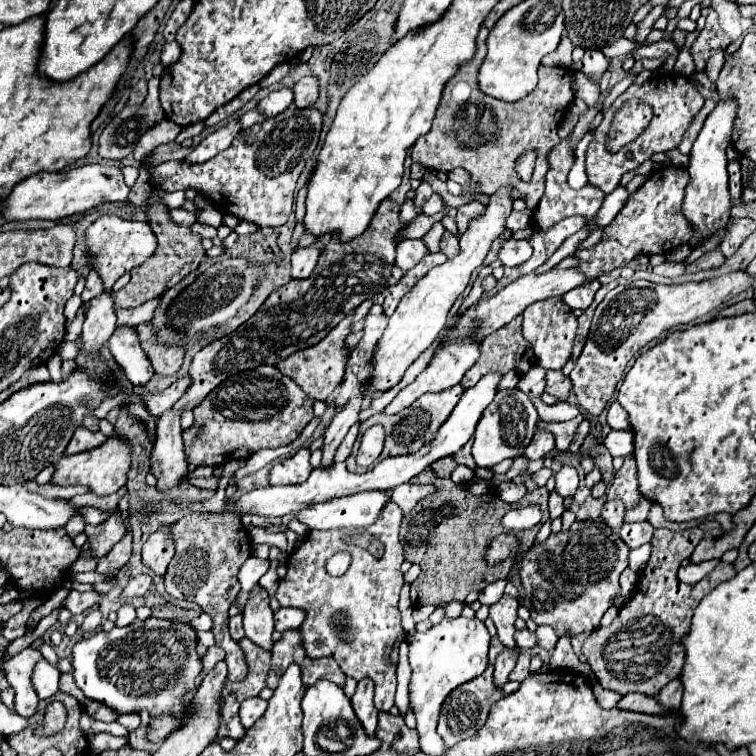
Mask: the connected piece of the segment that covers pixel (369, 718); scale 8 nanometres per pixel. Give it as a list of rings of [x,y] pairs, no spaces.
[[[363,679],[357,683],[357,691],[351,699],[353,711],[357,715],[357,719],[361,721],[367,737],[375,737],[375,729],[377,729],[377,709],[373,705],[373,681],[371,679]]]

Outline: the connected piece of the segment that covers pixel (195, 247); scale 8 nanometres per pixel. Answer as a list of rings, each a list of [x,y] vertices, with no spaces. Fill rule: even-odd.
[[[151,181],[153,189],[149,195],[149,203],[143,207],[145,215],[147,215],[147,223],[151,225],[155,237],[157,237],[157,249],[155,251],[163,251],[163,263],[157,257],[149,257],[143,265],[131,269],[131,281],[121,289],[121,291],[113,291],[113,305],[115,309],[133,309],[139,307],[141,303],[159,297],[161,291],[167,291],[169,287],[177,285],[183,277],[187,277],[191,271],[195,271],[201,263],[201,259],[205,257],[205,249],[201,245],[201,237],[191,233],[191,229],[187,227],[179,227],[177,223],[171,221],[169,217],[169,207],[161,201],[161,185],[155,185]]]

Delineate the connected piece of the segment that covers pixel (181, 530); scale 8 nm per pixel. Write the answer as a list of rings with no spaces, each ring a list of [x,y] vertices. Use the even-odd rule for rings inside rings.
[[[231,511],[221,513],[221,515],[207,515],[199,517],[195,513],[189,513],[181,517],[175,525],[171,525],[171,535],[177,545],[175,557],[169,563],[167,575],[165,575],[165,587],[167,593],[175,599],[185,599],[197,603],[205,613],[211,615],[213,619],[213,637],[215,645],[223,647],[227,657],[227,679],[229,681],[241,681],[247,675],[247,665],[243,651],[237,641],[231,639],[229,635],[229,615],[227,609],[233,603],[233,599],[239,593],[239,581],[237,581],[237,571],[245,563],[247,557],[251,557],[251,541],[241,525],[239,517],[233,515]]]

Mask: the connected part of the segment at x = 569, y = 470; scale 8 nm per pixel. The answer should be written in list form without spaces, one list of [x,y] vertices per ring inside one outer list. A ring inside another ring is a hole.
[[[565,465],[565,467],[555,475],[555,491],[557,491],[561,497],[573,497],[577,485],[579,485],[577,471],[575,471],[571,465]]]

